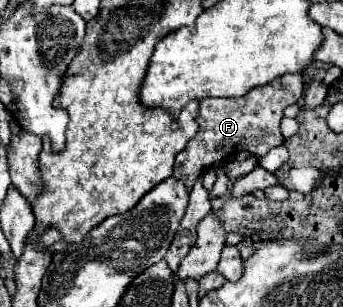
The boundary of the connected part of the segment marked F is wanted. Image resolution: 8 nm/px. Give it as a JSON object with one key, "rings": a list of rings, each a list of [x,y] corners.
{"rings":[[[286,74],[278,76],[278,80],[272,80],[270,84],[252,88],[246,96],[238,100],[224,100],[224,98],[206,98],[200,102],[198,108],[198,134],[186,144],[186,148],[176,156],[174,164],[174,178],[182,180],[192,190],[198,176],[218,166],[222,160],[236,152],[248,152],[252,156],[266,156],[272,148],[280,146],[284,142],[284,136],[280,132],[280,120],[284,118],[284,108],[290,104],[296,104],[302,98],[302,74]]]}

